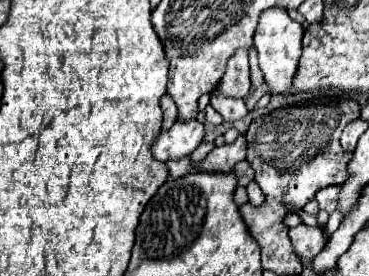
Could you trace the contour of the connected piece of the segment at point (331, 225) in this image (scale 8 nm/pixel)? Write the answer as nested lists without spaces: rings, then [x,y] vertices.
[[[335,210],[329,215],[329,219],[326,223],[326,231],[324,232],[324,238],[326,242],[332,236],[332,233],[340,226],[340,223],[343,221],[343,215],[340,211]]]

